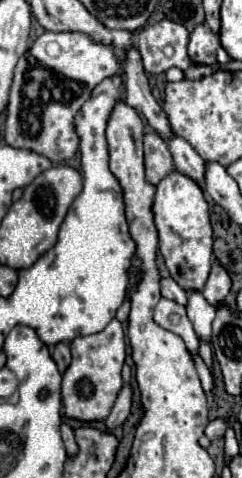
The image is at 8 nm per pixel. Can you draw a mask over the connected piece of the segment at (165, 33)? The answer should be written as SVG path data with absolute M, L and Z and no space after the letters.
M160 20L154 26L142 28L136 46L148 74L162 74L172 66L180 70L192 66L192 60L186 54L188 30L172 20Z

